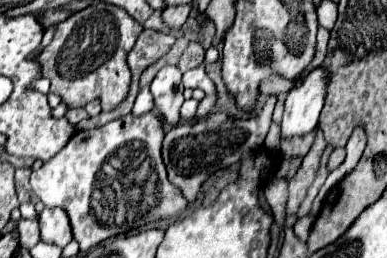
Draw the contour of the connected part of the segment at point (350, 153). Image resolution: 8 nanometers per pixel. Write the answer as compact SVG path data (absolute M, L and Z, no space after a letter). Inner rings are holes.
M358 126L358 128L352 132L352 136L350 136L350 140L348 140L348 144L346 144L346 158L344 158L344 162L342 162L334 172L330 172L328 175L312 204L312 208L310 208L310 216L319 214L328 194L334 186L338 184L338 180L344 178L348 172L354 170L354 166L358 164L362 152L364 152L364 146L366 146L366 136L364 136L362 126Z

